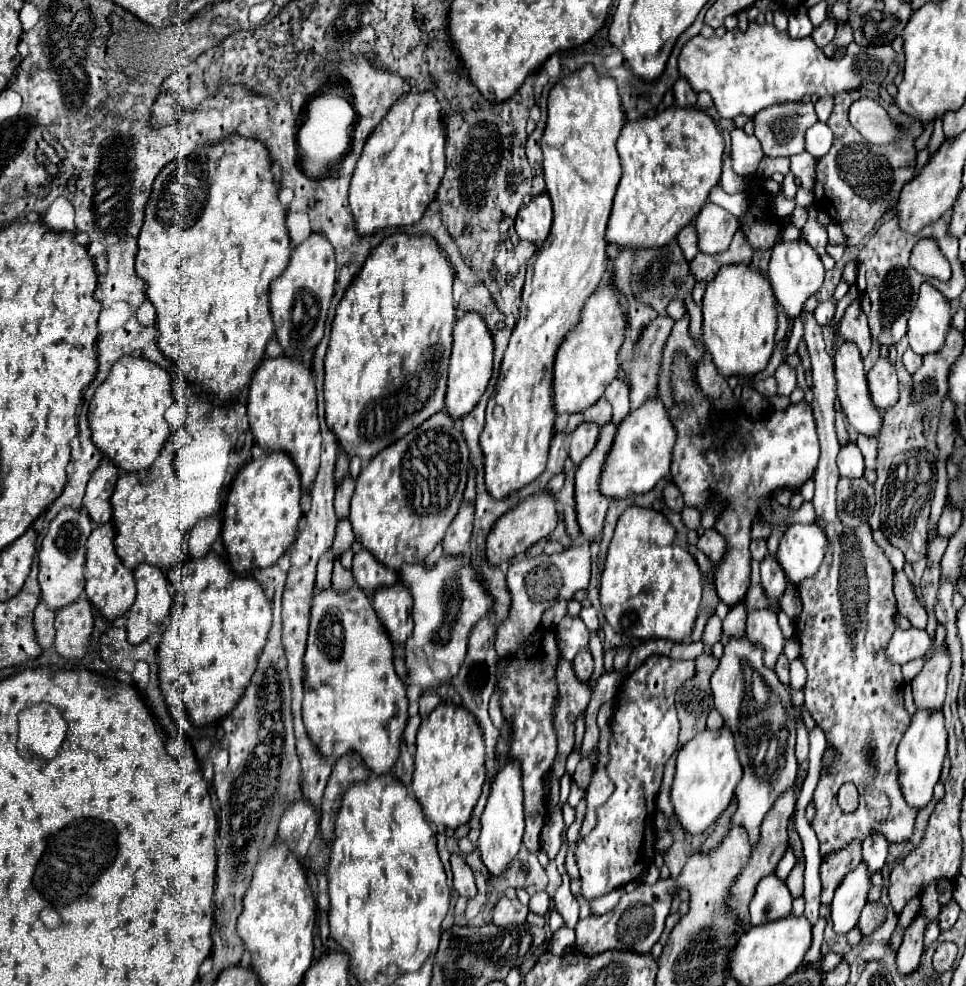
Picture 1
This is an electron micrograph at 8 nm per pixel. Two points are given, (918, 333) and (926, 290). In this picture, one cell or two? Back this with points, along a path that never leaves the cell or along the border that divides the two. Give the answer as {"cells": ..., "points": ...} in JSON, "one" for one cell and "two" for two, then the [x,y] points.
{"cells":"one","points":[[924,325]]}

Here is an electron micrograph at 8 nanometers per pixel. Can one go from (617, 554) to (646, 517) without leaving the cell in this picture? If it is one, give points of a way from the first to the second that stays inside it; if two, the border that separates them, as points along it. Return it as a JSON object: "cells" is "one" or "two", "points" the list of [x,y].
{"cells":"one","points":[[630,538]]}

